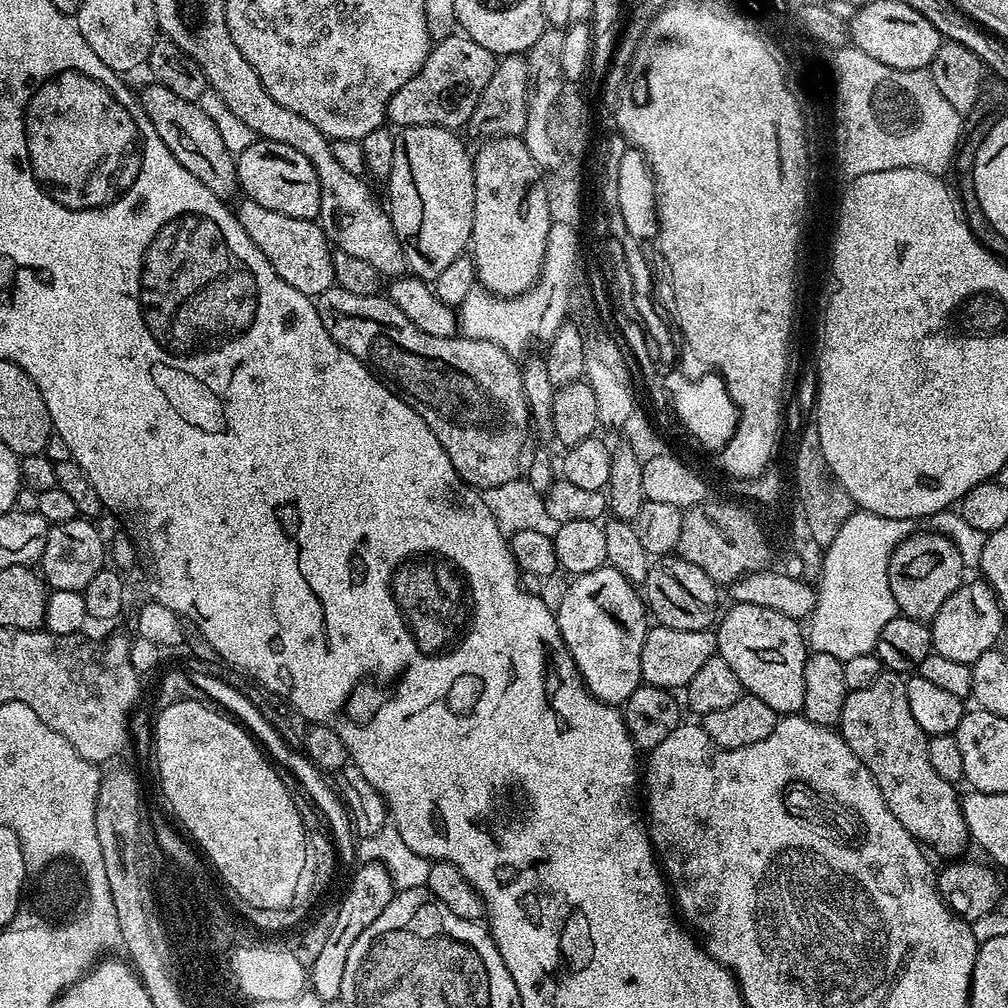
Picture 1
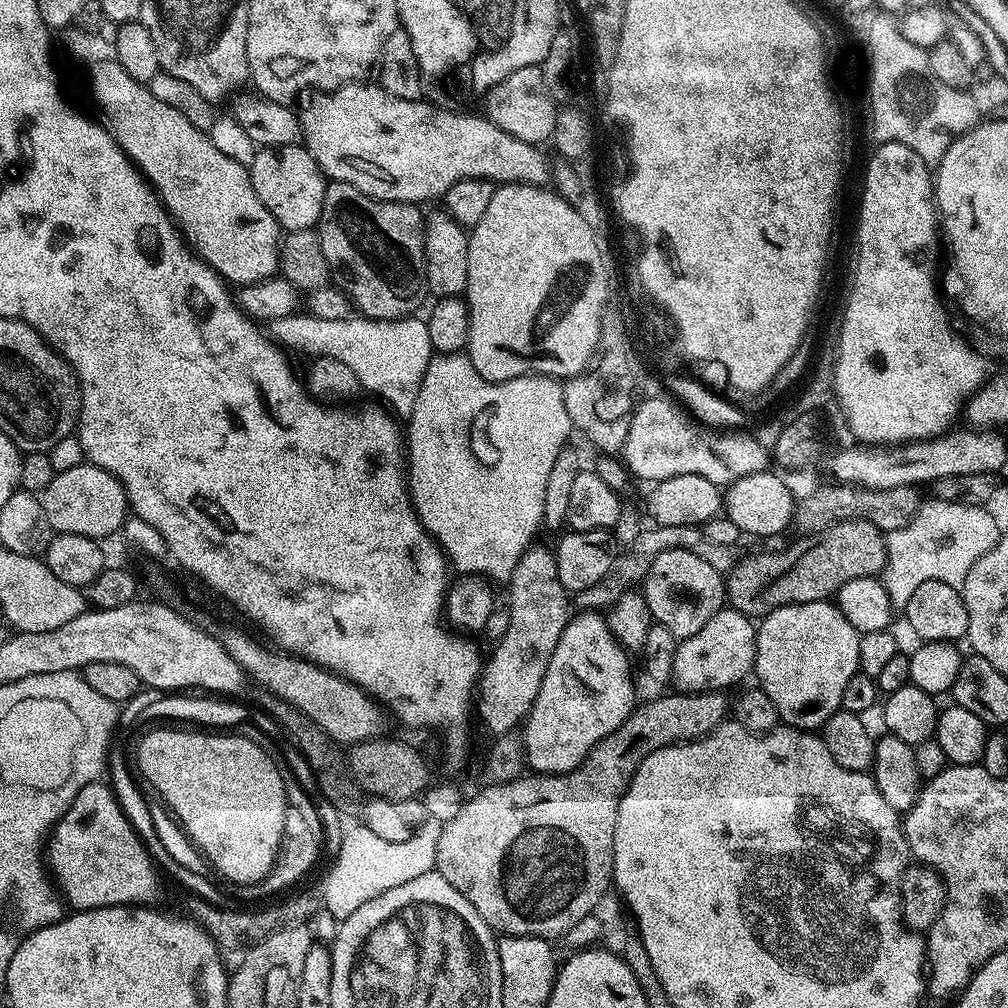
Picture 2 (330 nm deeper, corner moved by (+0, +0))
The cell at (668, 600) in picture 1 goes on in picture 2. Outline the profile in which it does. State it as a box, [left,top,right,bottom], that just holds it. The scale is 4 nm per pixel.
[642,548,726,638]

